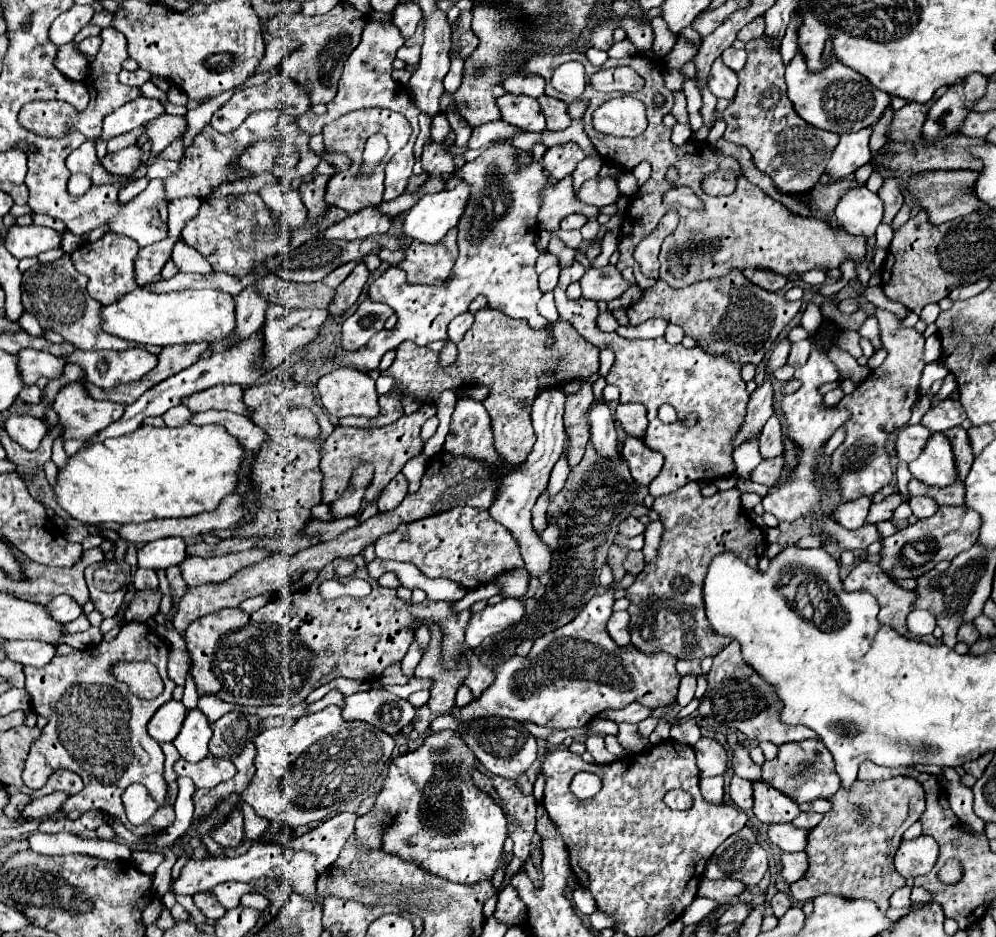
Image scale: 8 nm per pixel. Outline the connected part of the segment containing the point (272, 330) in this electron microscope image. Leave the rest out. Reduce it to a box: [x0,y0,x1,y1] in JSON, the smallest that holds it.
[264,307,328,367]

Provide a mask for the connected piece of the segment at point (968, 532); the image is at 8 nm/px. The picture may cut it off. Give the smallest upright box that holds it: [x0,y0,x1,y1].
[880,507,980,579]

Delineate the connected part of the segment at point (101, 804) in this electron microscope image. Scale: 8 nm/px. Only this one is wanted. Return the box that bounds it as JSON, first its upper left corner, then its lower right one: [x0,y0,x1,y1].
[22,623,176,837]

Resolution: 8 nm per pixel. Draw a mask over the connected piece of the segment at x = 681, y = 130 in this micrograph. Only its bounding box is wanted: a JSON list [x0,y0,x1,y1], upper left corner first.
[672,123,692,145]

